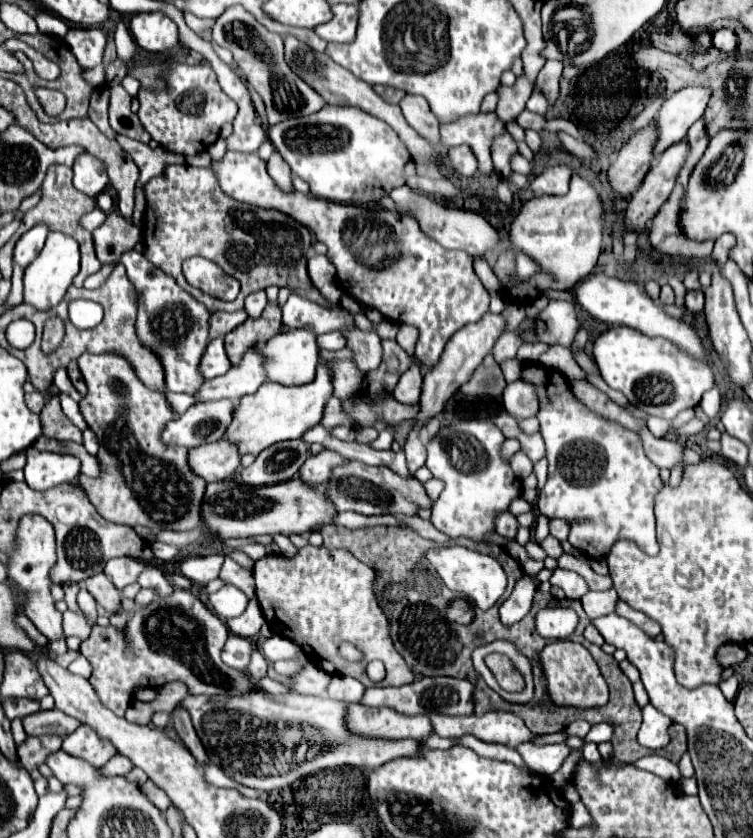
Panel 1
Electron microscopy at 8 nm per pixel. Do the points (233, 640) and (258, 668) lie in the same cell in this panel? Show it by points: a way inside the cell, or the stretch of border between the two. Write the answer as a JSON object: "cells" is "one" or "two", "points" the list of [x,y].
{"cells":"two","points":[[249,676],[248,665],[250,664],[251,656],[255,648]]}

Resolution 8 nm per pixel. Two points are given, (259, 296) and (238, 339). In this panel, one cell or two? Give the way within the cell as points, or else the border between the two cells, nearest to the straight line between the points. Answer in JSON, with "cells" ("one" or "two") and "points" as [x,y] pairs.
{"cells":"two","points":[[248,318],[258,318],[259,316],[261,316],[261,314],[264,312],[264,309],[268,306],[269,303]]}

